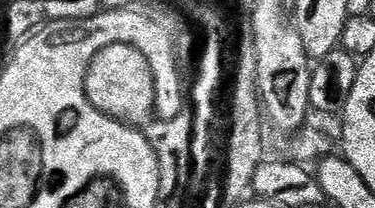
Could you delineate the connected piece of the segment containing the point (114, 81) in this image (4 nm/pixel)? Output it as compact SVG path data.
M111 40L93 51L86 61L84 76L84 95L96 113L123 128L146 135L149 127L158 121L156 108L155 80L151 64L143 56L136 43Z

